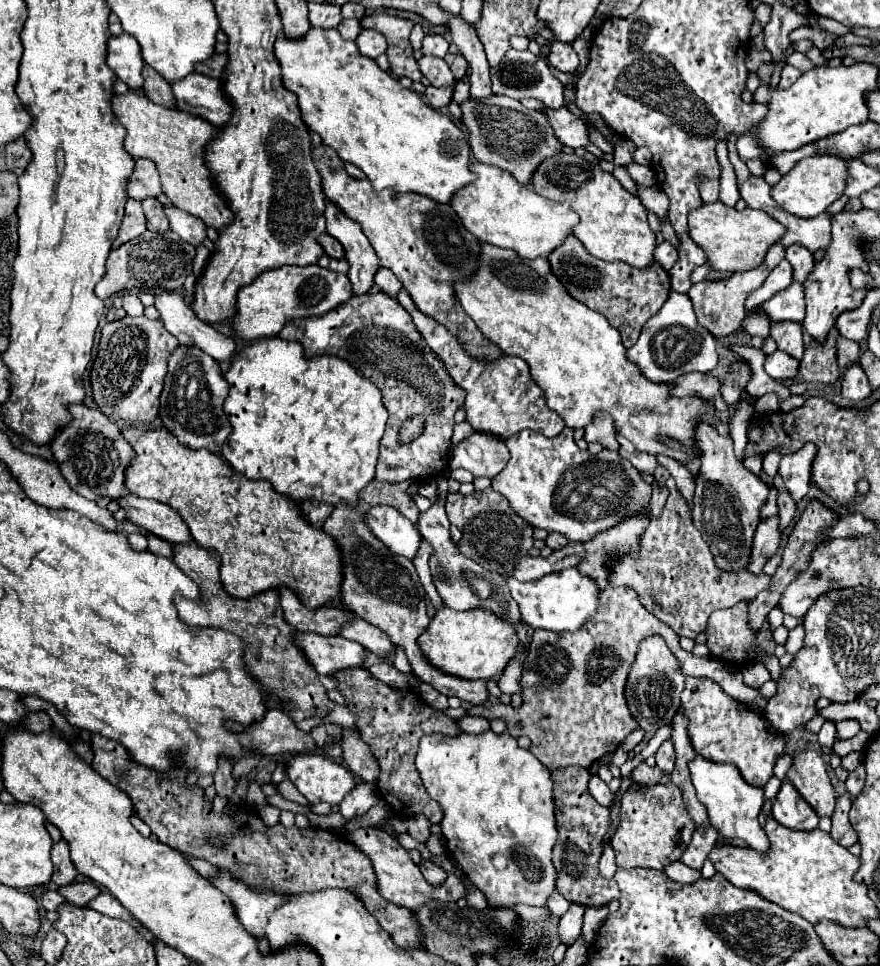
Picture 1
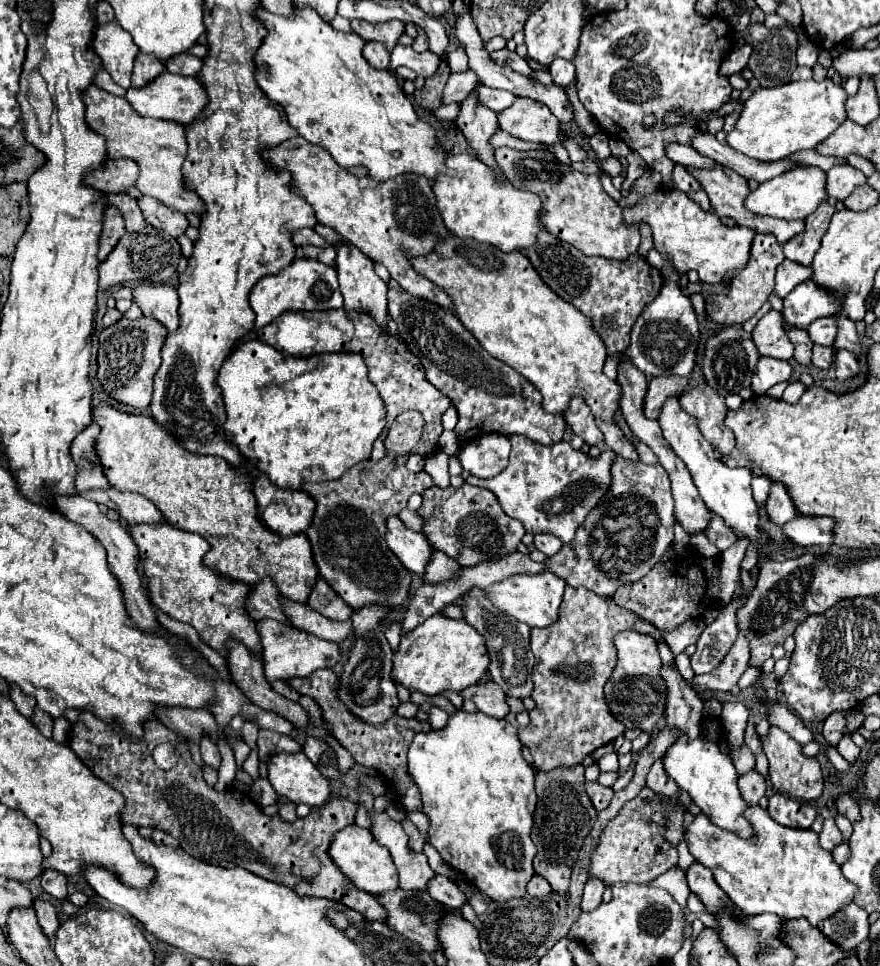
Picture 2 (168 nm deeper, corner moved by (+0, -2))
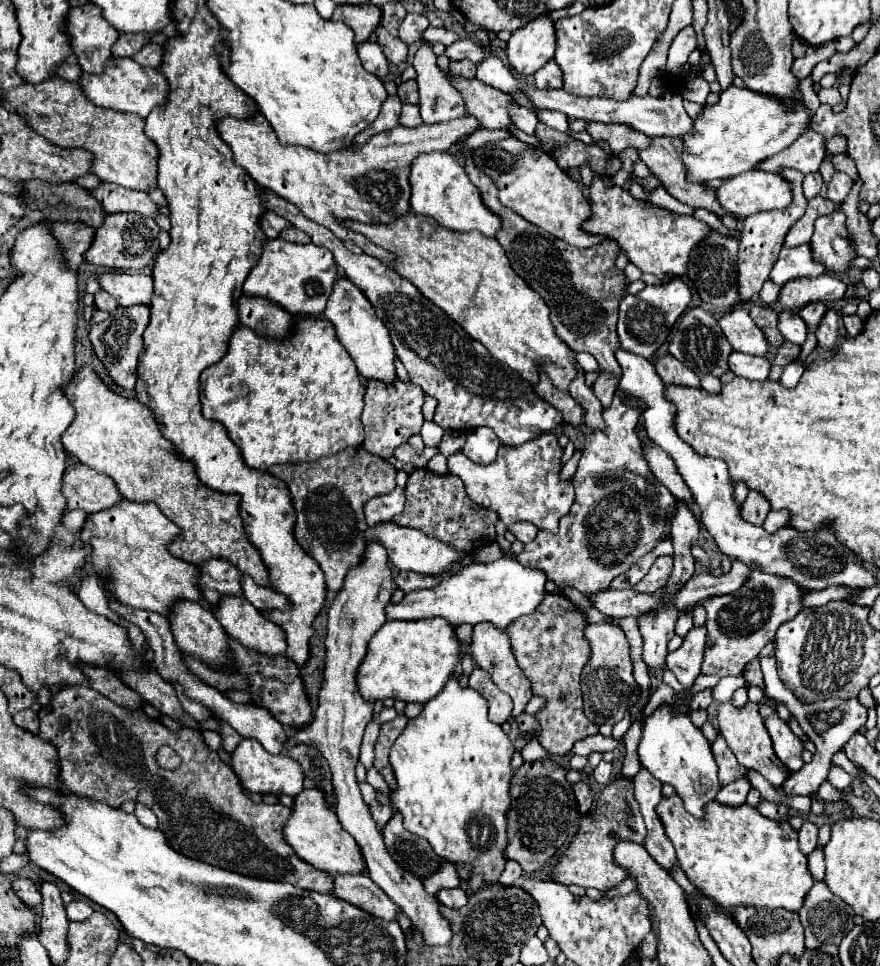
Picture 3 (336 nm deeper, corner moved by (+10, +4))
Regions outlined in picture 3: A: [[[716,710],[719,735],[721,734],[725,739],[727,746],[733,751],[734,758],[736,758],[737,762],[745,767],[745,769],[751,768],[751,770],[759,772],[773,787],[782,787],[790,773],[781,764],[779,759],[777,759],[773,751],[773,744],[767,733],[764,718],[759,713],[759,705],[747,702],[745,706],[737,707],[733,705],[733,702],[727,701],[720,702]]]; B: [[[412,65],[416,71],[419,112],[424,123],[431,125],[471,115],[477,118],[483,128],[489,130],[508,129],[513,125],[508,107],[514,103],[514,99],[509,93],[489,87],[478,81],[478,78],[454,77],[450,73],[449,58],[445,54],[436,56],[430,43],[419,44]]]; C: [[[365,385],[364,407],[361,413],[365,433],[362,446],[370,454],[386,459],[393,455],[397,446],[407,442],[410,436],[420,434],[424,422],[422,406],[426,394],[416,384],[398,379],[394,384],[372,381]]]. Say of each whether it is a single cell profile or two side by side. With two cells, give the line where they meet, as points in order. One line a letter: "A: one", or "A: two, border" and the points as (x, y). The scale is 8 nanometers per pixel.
A: one
B: two, border (436, 56), (436, 65), (462, 97), (466, 114)
C: one

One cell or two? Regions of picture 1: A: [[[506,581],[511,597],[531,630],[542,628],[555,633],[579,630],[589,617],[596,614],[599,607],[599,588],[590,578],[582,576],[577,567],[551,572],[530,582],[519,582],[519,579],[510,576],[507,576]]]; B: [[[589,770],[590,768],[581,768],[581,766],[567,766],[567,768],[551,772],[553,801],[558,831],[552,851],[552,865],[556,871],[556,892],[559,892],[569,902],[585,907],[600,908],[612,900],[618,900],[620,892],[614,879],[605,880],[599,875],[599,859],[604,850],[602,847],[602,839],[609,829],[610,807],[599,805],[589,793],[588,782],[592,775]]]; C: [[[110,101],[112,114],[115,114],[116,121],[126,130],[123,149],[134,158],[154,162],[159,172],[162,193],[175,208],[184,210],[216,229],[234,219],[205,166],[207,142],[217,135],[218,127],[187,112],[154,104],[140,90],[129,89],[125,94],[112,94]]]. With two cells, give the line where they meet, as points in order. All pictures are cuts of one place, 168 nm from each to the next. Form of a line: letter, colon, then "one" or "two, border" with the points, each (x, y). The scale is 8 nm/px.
A: one
B: one
C: one

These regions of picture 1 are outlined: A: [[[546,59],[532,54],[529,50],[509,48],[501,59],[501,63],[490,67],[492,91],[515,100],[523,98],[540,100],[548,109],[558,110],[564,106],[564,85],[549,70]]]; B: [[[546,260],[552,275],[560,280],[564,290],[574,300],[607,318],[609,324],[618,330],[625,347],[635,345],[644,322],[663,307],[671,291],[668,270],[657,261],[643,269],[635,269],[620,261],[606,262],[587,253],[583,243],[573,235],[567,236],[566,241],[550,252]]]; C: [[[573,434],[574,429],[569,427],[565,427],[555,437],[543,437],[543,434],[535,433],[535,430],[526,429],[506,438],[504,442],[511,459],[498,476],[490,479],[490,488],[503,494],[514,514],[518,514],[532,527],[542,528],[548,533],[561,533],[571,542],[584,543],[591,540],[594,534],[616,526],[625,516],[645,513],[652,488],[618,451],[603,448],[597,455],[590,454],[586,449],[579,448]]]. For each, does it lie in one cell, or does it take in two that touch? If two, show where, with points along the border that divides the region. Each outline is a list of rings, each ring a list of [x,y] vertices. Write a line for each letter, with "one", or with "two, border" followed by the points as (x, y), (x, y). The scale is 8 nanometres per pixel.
A: one
B: one
C: one

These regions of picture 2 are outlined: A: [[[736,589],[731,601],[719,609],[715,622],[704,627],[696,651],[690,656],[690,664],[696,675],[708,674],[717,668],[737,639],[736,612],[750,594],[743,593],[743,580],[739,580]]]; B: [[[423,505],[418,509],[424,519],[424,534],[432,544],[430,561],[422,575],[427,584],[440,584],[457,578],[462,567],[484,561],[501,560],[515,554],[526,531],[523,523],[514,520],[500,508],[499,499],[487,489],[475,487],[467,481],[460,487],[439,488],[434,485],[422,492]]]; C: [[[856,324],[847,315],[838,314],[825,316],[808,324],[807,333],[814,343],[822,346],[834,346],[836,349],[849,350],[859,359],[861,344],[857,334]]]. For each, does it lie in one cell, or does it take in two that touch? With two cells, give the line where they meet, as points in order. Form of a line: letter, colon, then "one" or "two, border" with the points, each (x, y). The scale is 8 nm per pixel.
A: one
B: two, border (433, 550), (443, 551), (462, 566)
C: two, border (836, 314), (837, 333), (834, 337), (834, 345)

